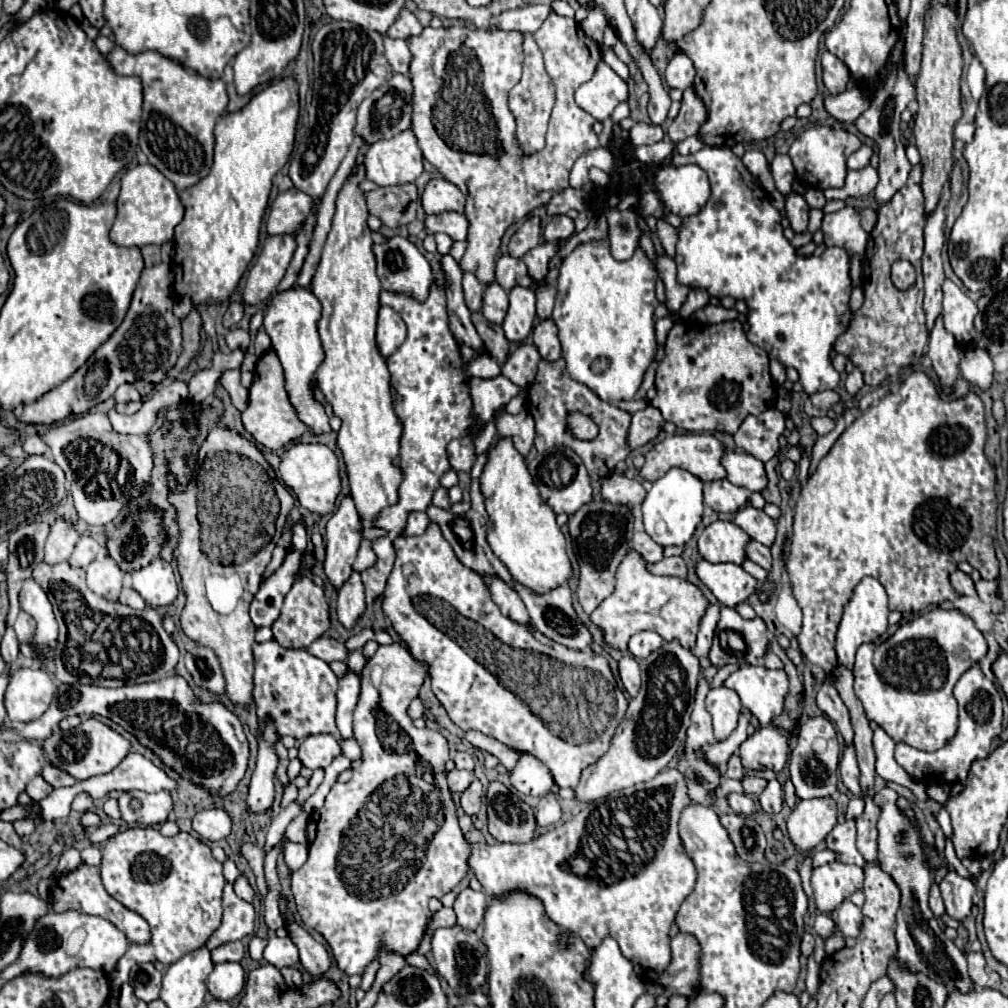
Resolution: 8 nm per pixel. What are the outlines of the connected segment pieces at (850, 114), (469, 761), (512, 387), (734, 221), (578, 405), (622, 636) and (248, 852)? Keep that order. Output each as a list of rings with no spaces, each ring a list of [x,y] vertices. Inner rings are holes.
[[[853,88],[841,94],[825,96],[823,106],[839,122],[855,122],[869,108],[869,98],[859,88]]]
[[[455,752],[453,760],[455,760],[455,766],[457,766],[459,770],[473,770],[473,766],[475,766],[473,756],[471,756],[469,752]]]
[[[503,376],[493,378],[493,380],[471,378],[468,385],[471,386],[473,412],[477,414],[477,426],[473,428],[475,432],[479,432],[481,426],[493,418],[495,410],[505,406],[515,396],[523,394],[523,390],[517,384],[509,382]]]
[[[703,146],[699,152],[689,156],[675,154],[671,164],[697,164],[707,172],[711,184],[711,196],[707,204],[695,216],[683,218],[681,226],[677,228],[677,280],[689,288],[705,288],[709,296],[715,298],[731,296],[737,300],[745,300],[749,308],[747,320],[751,326],[751,332],[747,334],[749,342],[765,348],[783,366],[793,366],[799,372],[799,382],[807,394],[837,388],[839,372],[833,368],[829,352],[851,320],[849,294],[853,288],[849,278],[847,252],[843,248],[825,248],[821,256],[801,256],[797,248],[793,248],[785,238],[781,214],[777,208],[773,208],[769,194],[743,166],[741,158],[731,152],[731,148]]]
[[[559,358],[557,362],[547,362],[547,360],[539,362],[537,376],[527,390],[527,412],[535,420],[537,452],[545,452],[545,450],[557,448],[557,446],[569,446],[571,450],[575,450],[581,456],[581,460],[585,462],[585,468],[589,470],[589,476],[593,474],[593,480],[609,476],[615,470],[615,464],[625,460],[627,454],[631,452],[629,444],[627,444],[627,430],[631,424],[631,414],[597,398],[597,394],[593,394],[585,384],[571,380],[565,370],[563,358]],[[571,410],[579,410],[583,416],[589,416],[599,426],[597,438],[585,442],[571,434],[569,424],[567,424],[567,416]]]
[[[629,550],[625,560],[619,564],[615,592],[601,602],[597,612],[591,612],[591,622],[605,632],[605,642],[617,650],[627,650],[629,638],[643,630],[653,630],[663,640],[677,638],[683,648],[693,650],[699,622],[707,606],[709,600],[695,584],[675,576],[653,576],[645,570],[645,560],[635,550]]]
[[[243,844],[241,846],[241,852],[243,856],[247,858],[249,866],[253,868],[255,872],[255,878],[257,878],[257,888],[259,888],[259,894],[265,898],[267,896],[267,882],[265,882],[265,874],[263,874],[263,850],[255,844]]]

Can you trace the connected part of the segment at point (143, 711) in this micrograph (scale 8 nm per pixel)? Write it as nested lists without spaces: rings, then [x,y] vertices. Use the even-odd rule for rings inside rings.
[[[169,674],[159,682],[121,688],[61,684],[51,708],[41,718],[27,722],[21,728],[13,728],[13,732],[27,740],[45,740],[63,718],[73,714],[107,716],[113,722],[119,722],[125,730],[135,734],[143,746],[153,748],[167,766],[217,794],[233,792],[247,770],[249,746],[239,718],[223,704],[195,702],[189,684],[177,674]]]

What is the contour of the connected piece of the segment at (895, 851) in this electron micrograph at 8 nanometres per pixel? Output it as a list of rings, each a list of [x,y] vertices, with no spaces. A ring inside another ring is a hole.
[[[881,788],[875,796],[873,802],[881,808],[881,816],[877,822],[879,830],[879,866],[885,870],[895,884],[901,890],[901,906],[897,910],[897,958],[907,964],[911,970],[919,970],[927,974],[929,978],[945,984],[949,990],[957,988],[961,992],[969,992],[973,982],[967,974],[967,960],[965,954],[953,944],[953,940],[945,938],[941,920],[935,918],[931,912],[927,898],[929,898],[929,888],[933,884],[933,876],[929,872],[929,866],[925,866],[925,856],[923,856],[923,846],[921,846],[921,834],[915,830],[915,826],[897,810],[897,798],[899,794],[891,788]]]

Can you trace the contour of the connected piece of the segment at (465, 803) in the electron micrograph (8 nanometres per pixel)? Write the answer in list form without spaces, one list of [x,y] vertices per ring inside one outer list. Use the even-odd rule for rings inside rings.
[[[473,780],[471,786],[461,794],[461,806],[465,810],[465,814],[469,816],[475,816],[479,812],[479,806],[481,806],[481,796],[483,796],[483,788],[481,788],[481,782],[479,780]]]

